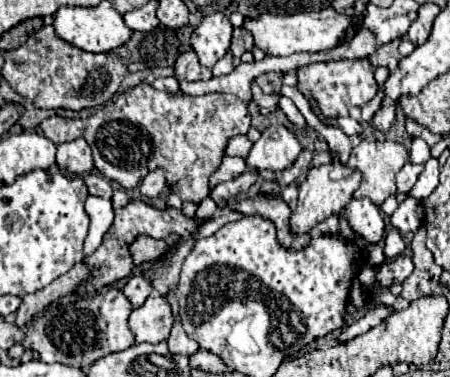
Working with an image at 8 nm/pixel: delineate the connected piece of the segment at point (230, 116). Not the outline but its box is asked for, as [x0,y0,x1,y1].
[39,82,251,204]

